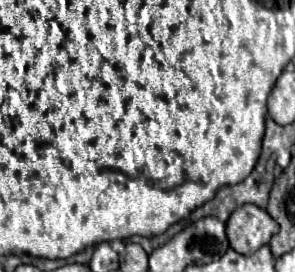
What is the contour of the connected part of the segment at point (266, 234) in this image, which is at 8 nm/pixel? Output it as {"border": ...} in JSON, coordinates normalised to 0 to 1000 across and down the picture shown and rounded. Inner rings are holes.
{"border":[[[868,754],[807,761],[766,813],[780,908],[820,938],[854,938],[888,901],[908,901],[936,842],[936,813]]]}

